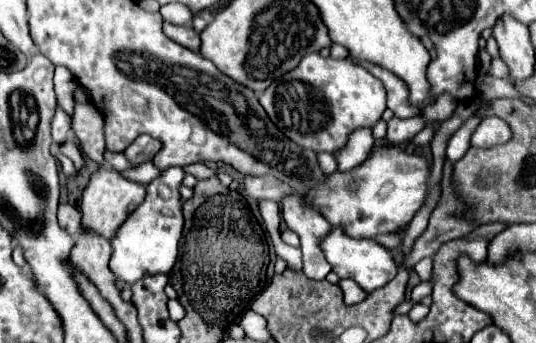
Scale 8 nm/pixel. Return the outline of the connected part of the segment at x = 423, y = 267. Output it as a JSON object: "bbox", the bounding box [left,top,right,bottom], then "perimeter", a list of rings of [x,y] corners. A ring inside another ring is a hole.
{"bbox":[413,258,433,282],"perimeter":[[[423,258],[421,262],[417,262],[415,266],[413,266],[413,270],[417,272],[417,276],[425,282],[425,280],[429,280],[431,278],[431,270],[433,270],[433,260],[431,258]]]}

